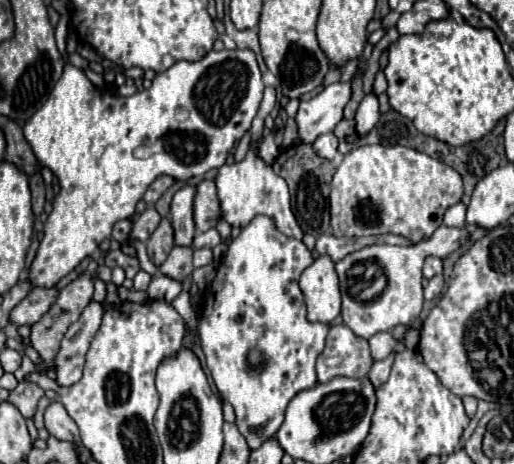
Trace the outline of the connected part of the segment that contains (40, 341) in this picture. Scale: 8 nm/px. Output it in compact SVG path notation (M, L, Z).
M85 272L61 290L55 306L51 306L51 310L33 326L29 338L33 348L41 354L45 368L55 366L53 360L57 356L57 348L65 330L81 316L83 308L91 302L91 296L93 280L89 272Z

